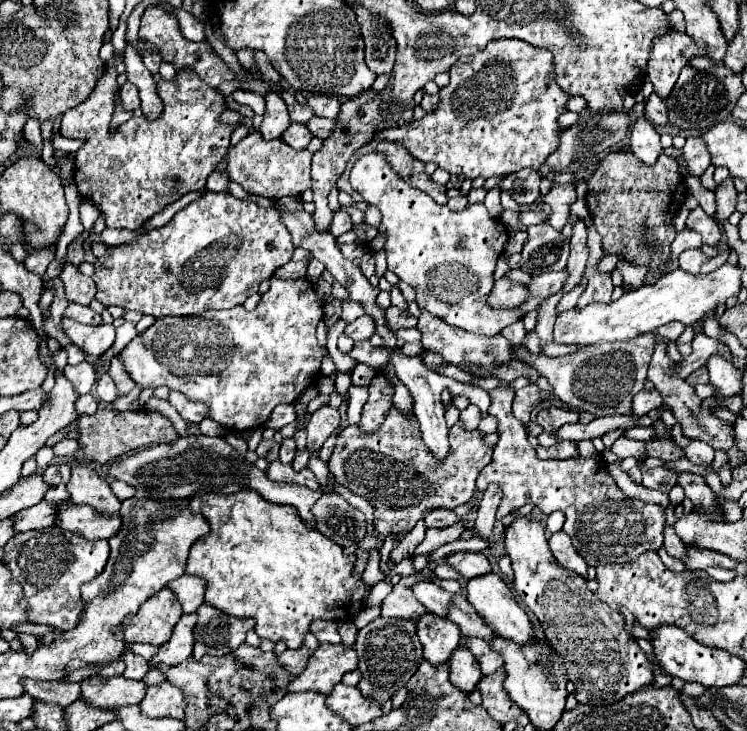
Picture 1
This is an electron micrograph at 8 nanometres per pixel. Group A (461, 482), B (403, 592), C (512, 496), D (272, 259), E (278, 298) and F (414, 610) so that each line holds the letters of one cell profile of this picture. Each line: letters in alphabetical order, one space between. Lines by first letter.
A
B F
C
D
E

